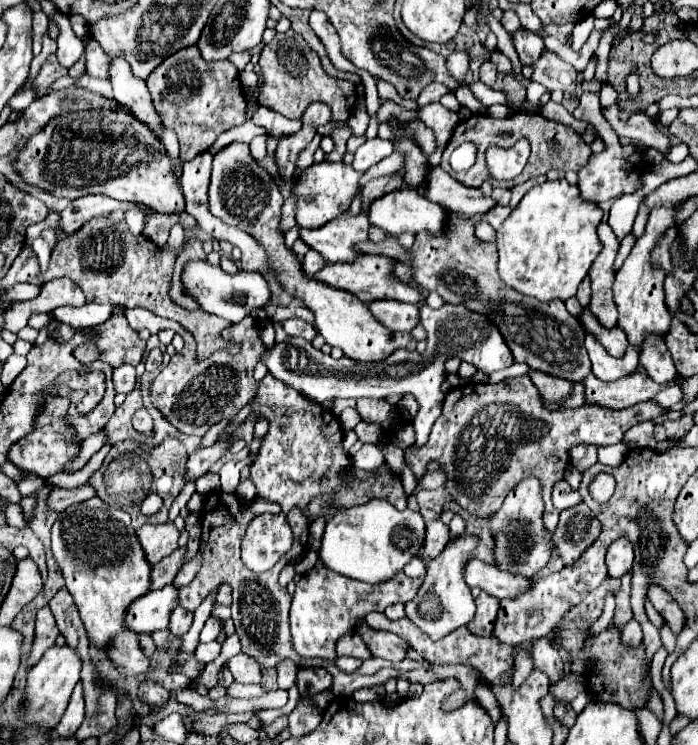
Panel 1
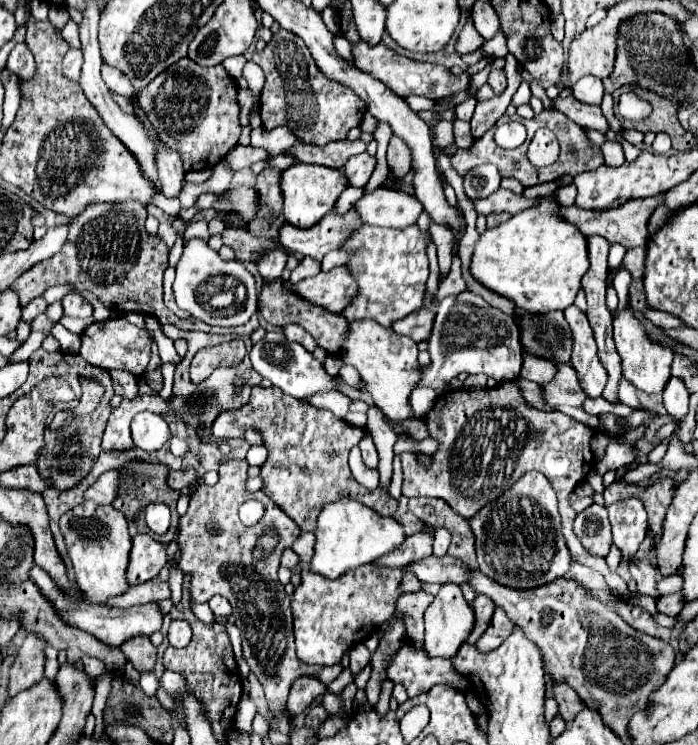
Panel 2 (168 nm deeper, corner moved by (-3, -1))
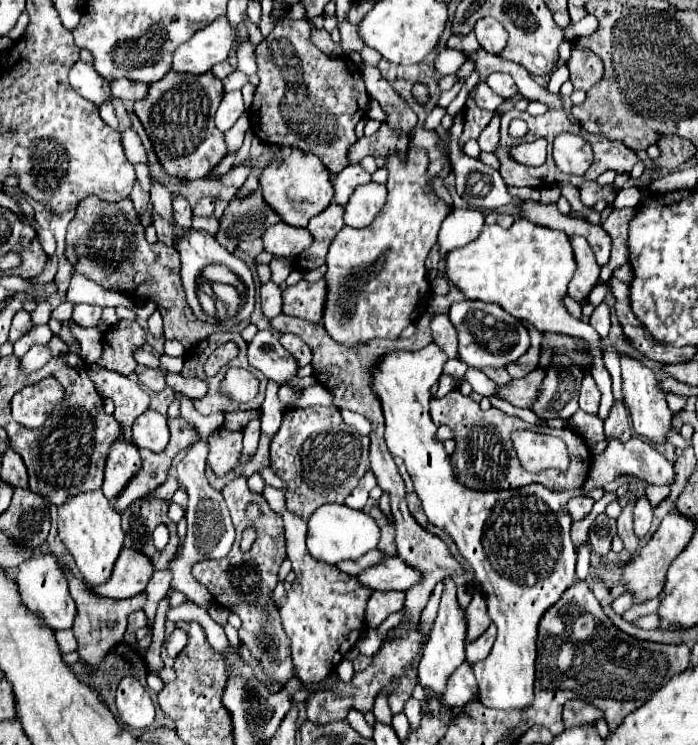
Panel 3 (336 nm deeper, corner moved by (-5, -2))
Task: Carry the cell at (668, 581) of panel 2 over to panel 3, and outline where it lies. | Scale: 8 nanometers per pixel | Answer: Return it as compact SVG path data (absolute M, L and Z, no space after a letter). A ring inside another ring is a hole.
M623 594L623 596L619 596L619 598L615 598L613 600L613 604L611 604L611 610L615 612L615 614L623 614L625 610L629 610L631 608L631 594Z

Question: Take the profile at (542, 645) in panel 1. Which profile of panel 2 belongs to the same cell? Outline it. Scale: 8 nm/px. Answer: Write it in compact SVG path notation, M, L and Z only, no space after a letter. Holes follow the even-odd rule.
M547 679L547 683L549 683L549 687L551 687L553 697L555 697L557 703L559 703L559 715L567 721L567 725L571 725L573 719L575 719L575 715L585 707L583 701L579 699L579 695L577 695L567 683L551 681L551 679Z

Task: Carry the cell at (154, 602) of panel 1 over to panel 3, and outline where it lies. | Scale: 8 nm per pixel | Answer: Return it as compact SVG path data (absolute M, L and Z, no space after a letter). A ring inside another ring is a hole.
M45 554L39 558L31 558L19 566L17 572L17 584L21 586L21 594L25 594L25 602L31 606L33 612L41 614L43 620L53 628L53 630L67 630L73 626L75 618L75 602L67 590L67 578L65 572L61 570L59 562L55 556Z

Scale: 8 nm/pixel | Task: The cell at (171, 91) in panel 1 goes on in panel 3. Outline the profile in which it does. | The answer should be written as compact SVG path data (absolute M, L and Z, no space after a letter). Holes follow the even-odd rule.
M169 72L151 84L149 94L141 102L135 102L133 112L141 120L159 164L167 174L183 180L199 180L225 156L223 132L219 132L213 122L221 98L223 84L213 78L211 72L201 76Z

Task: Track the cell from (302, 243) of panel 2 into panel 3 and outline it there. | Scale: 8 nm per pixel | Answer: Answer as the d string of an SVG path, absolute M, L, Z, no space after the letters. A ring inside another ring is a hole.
M279 222L271 226L263 234L263 248L265 252L287 258L287 256L297 256L301 250L305 250L311 242L311 234L307 228L293 228L285 226L285 222Z

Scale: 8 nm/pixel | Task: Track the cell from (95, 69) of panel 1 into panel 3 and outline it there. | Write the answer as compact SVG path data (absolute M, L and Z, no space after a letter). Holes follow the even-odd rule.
M117 80L117 82L111 82L111 90L113 90L113 96L119 98L119 100L141 100L147 96L147 90L149 90L149 84L143 84L143 82L133 82L133 80Z

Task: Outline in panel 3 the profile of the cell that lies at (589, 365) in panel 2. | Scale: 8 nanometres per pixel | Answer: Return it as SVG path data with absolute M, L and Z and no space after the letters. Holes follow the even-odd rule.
M585 374L583 384L581 384L581 394L579 394L579 408L585 410L587 414L597 414L599 400L601 400L601 392L599 392L593 376Z

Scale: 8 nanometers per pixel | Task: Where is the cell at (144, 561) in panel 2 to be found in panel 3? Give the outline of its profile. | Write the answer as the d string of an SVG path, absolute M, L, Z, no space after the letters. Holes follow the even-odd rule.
M121 550L111 576L107 582L93 586L87 584L93 594L103 596L103 598L113 598L113 600L125 600L141 594L145 586L149 584L153 574L153 566L149 566L149 558L141 558L135 550Z

